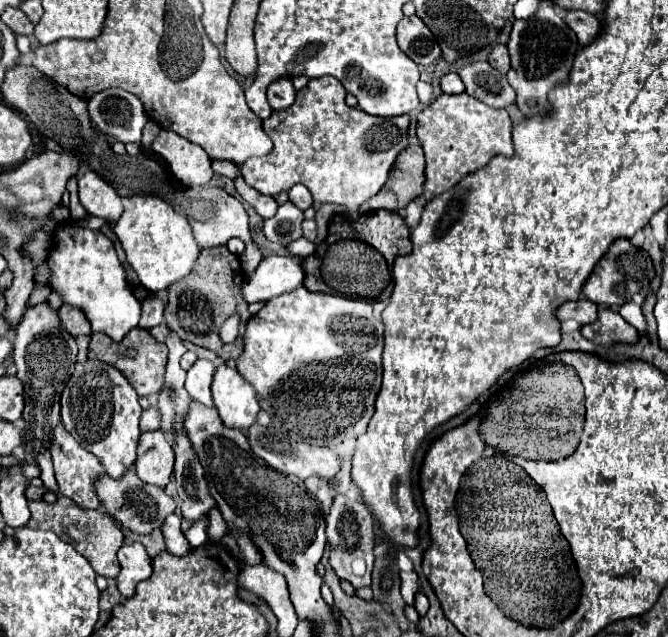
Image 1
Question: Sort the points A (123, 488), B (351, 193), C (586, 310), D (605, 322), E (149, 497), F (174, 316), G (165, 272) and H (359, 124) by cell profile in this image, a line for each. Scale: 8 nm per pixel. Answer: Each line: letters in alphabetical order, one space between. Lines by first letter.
A E
B H
C
D
F
G

